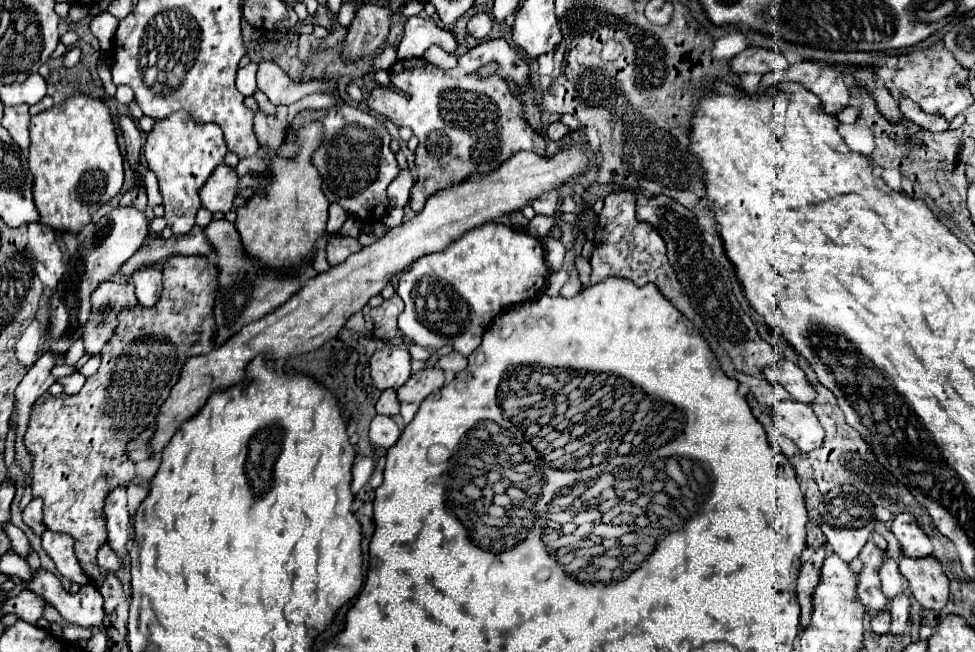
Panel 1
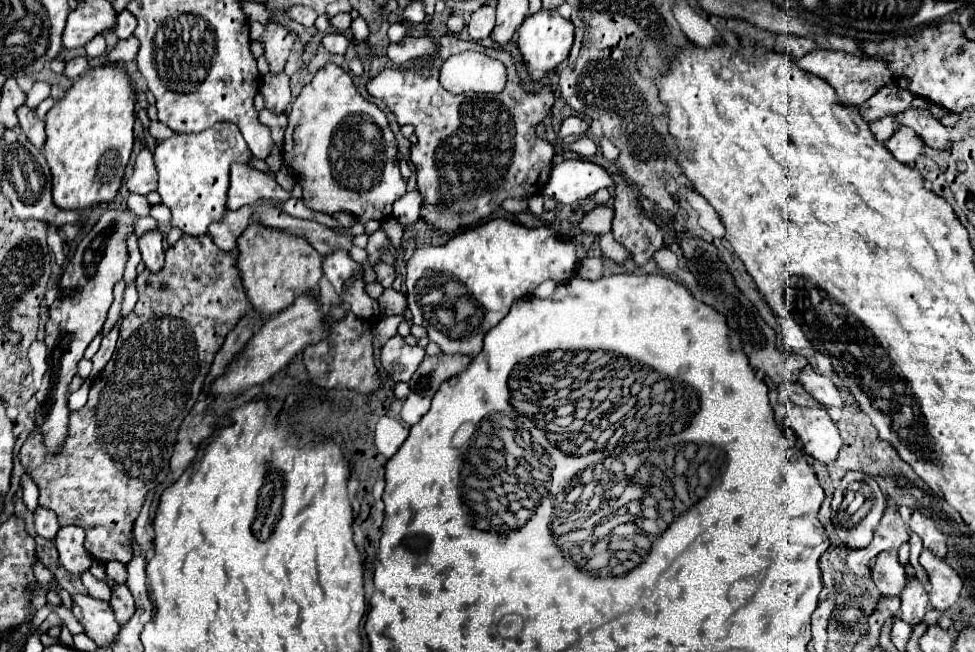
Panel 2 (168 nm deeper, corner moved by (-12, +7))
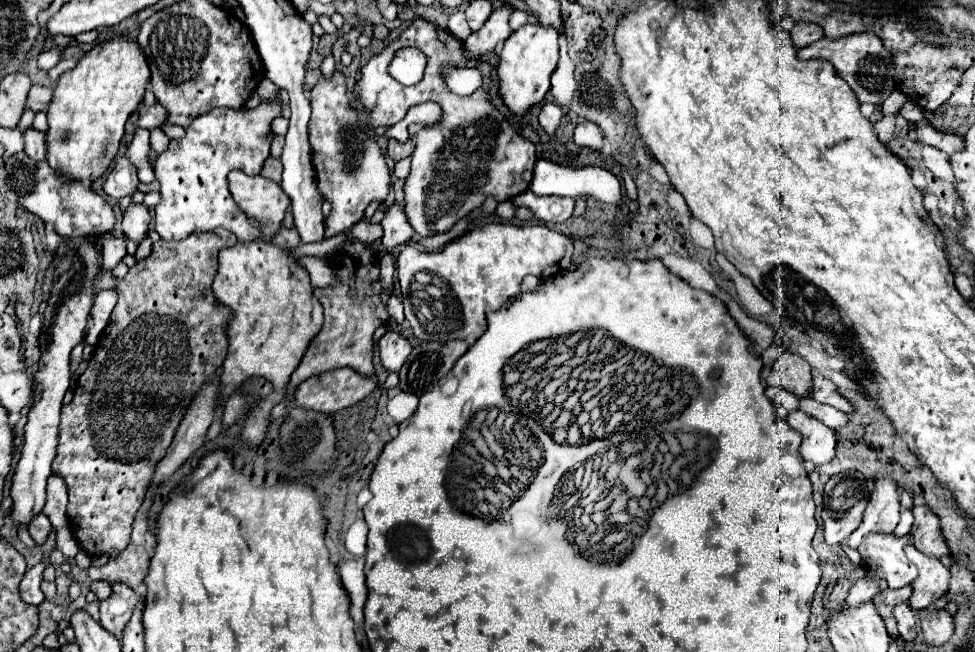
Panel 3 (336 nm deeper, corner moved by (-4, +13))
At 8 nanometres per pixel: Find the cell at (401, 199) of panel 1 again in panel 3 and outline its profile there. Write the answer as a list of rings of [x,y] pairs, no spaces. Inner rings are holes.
[[[392,204],[388,210],[386,210],[386,216],[384,220],[380,222],[382,226],[382,242],[384,246],[392,252],[396,246],[408,242],[412,236],[414,236],[414,230],[408,222],[408,216],[404,212],[404,208],[400,204]]]

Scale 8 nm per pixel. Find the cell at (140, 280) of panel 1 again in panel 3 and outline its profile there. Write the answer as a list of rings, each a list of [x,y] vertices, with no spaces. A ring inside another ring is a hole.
[[[130,204],[124,212],[124,234],[128,240],[142,242],[148,236],[148,226],[152,222],[152,216],[144,204]]]

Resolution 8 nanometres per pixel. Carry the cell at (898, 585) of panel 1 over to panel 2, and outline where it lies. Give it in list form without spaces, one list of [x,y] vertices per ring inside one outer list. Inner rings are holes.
[[[908,578],[906,586],[900,594],[902,598],[902,606],[900,606],[900,618],[904,622],[908,622],[910,626],[916,626],[922,622],[922,616],[926,614],[928,608],[928,592],[924,590],[924,586],[920,584],[920,580],[916,578]]]

